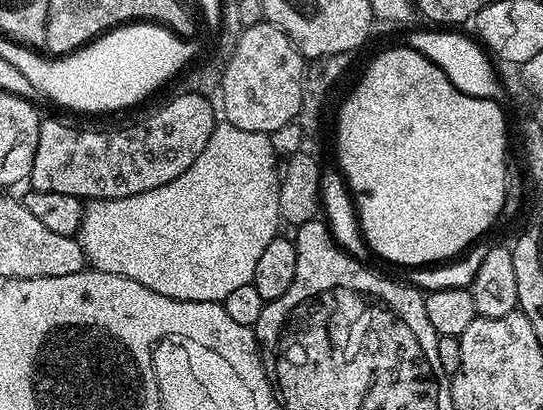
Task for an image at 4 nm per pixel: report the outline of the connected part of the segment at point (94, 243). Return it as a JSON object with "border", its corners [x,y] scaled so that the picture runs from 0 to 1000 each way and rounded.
{"border":[[[414,298],[396,300],[390,337],[383,337],[383,356],[368,373],[368,385],[331,424],[331,434],[317,434],[302,454],[287,454],[287,463],[265,463],[265,473],[243,473],[236,483],[206,483],[204,488],[169,488],[157,500],[151,554],[140,568],[140,583],[151,598],[160,637],[179,661],[199,668],[221,668],[228,678],[243,678],[243,688],[258,688],[258,698],[273,698],[273,707],[287,707],[287,717],[302,717],[309,727],[344,732],[346,737],[414,737],[427,707],[440,698],[466,693],[471,649],[479,639],[479,620],[494,602],[506,576],[514,573],[516,529],[512,524],[512,444],[516,437],[516,380],[503,361],[499,334],[488,322],[442,317],[442,307],[427,307]]]}

